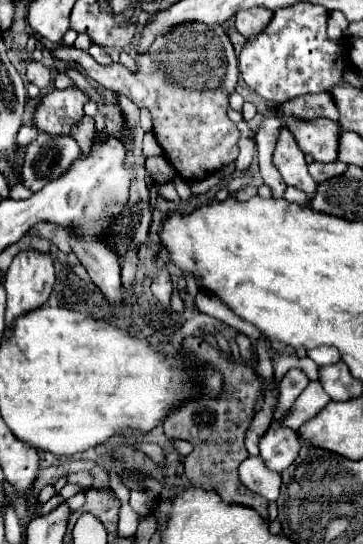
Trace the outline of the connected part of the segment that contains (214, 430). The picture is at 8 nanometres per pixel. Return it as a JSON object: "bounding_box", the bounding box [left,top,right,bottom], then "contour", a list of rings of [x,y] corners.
{"bounding_box":[163,335,267,519],"contour":[[[189,335],[183,339],[183,351],[195,353],[195,357],[207,365],[217,367],[223,377],[225,377],[225,389],[219,399],[199,399],[199,401],[189,401],[187,405],[179,407],[175,413],[171,413],[165,423],[163,431],[169,439],[185,439],[193,445],[193,451],[185,457],[185,475],[195,487],[207,489],[207,491],[217,491],[223,501],[227,503],[239,503],[251,509],[257,509],[263,519],[267,519],[267,501],[259,495],[251,495],[249,489],[243,489],[239,477],[237,477],[237,467],[241,465],[243,459],[249,457],[245,449],[245,433],[253,421],[255,415],[255,405],[261,395],[261,383],[253,369],[245,365],[243,361],[229,361],[221,357],[221,353],[211,347],[205,339],[197,335]]]}

